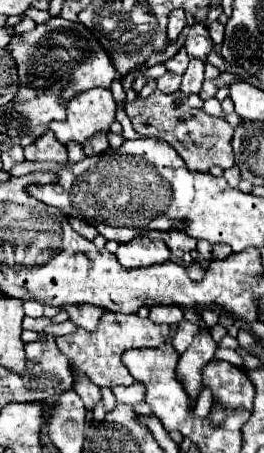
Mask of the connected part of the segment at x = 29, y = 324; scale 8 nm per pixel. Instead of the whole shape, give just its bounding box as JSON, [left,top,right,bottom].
[22,317,52,333]

